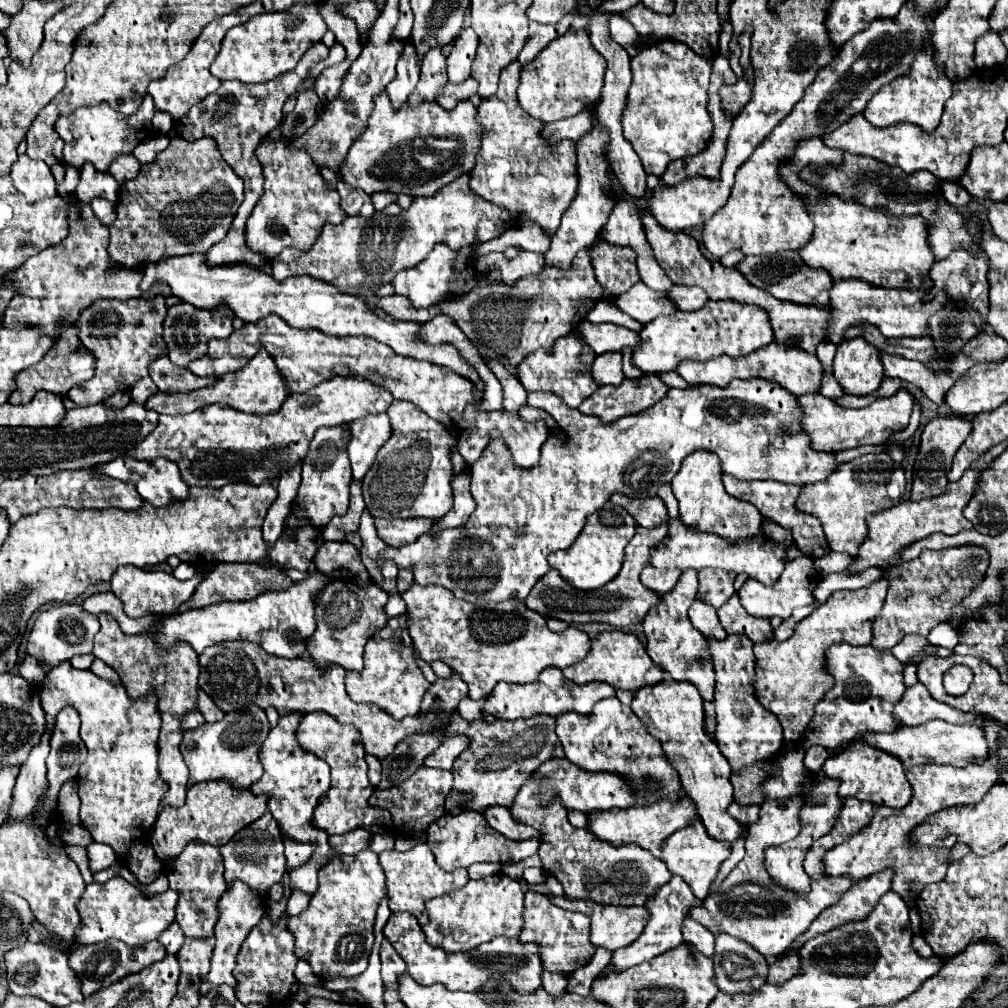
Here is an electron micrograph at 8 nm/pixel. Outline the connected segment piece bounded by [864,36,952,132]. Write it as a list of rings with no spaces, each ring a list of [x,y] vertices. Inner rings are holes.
[[[930,36],[926,38],[926,44],[920,50],[920,54],[916,56],[908,76],[900,76],[900,80],[886,84],[884,88],[880,88],[880,92],[876,92],[876,96],[872,96],[868,108],[864,110],[864,118],[870,124],[874,124],[876,128],[886,128],[896,122],[912,122],[926,132],[936,130],[936,126],[940,124],[940,116],[944,112],[944,104],[952,96],[952,82],[946,78],[940,66],[932,64],[932,46],[928,44]]]

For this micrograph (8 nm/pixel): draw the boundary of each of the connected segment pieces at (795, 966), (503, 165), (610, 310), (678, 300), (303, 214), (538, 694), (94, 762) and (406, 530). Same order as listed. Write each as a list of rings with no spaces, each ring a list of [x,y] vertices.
[[[784,952],[782,956],[778,956],[772,964],[770,964],[770,972],[766,982],[768,984],[782,984],[786,982],[790,976],[800,974],[800,960],[796,952]]]
[[[512,62],[500,74],[498,92],[484,98],[478,106],[478,120],[484,128],[482,148],[476,156],[470,188],[486,200],[500,204],[512,212],[518,222],[536,222],[548,236],[554,236],[562,214],[568,210],[578,192],[576,142],[548,142],[542,138],[544,122],[528,116],[516,100],[522,66]]]
[[[600,300],[596,304],[596,308],[588,314],[588,320],[592,320],[592,322],[612,322],[612,324],[626,326],[630,330],[636,330],[636,332],[642,330],[642,324],[640,322],[636,322],[634,318],[630,318],[628,314],[624,314],[620,308],[616,308],[608,300]]]
[[[674,284],[668,290],[668,298],[676,306],[676,310],[702,308],[704,306],[704,300],[708,300],[708,296],[704,296],[704,292],[700,292],[700,288],[682,286],[682,284]]]
[[[280,138],[274,142],[262,140],[256,148],[260,164],[264,168],[264,196],[260,204],[252,210],[246,230],[248,246],[254,252],[262,252],[268,258],[274,258],[284,250],[284,246],[310,248],[324,224],[340,224],[348,214],[340,208],[338,192],[322,178],[320,170],[304,150],[288,148],[288,140]]]
[[[546,668],[536,682],[530,684],[508,684],[500,682],[488,696],[484,704],[484,714],[496,716],[500,720],[518,720],[518,718],[530,718],[534,714],[550,714],[558,716],[562,712],[580,712],[586,714],[592,710],[592,706],[602,700],[614,696],[614,688],[608,688],[608,684],[600,682],[588,682],[588,684],[572,684],[572,680],[564,678],[560,668]]]
[[[62,662],[52,672],[46,674],[46,680],[40,684],[40,698],[42,708],[46,714],[56,716],[66,704],[76,706],[82,718],[80,736],[88,748],[88,758],[80,766],[78,772],[78,796],[80,796],[80,822],[92,834],[96,842],[112,846],[112,850],[122,856],[130,840],[146,834],[160,812],[160,804],[164,794],[168,792],[168,784],[162,780],[158,770],[158,734],[160,734],[160,712],[158,712],[158,696],[156,692],[148,690],[140,698],[130,698],[126,686],[122,682],[110,682],[98,678],[90,670],[76,670],[70,662]]]
[[[376,518],[374,524],[376,524],[376,530],[378,530],[378,536],[386,544],[400,548],[400,546],[416,540],[420,534],[428,532],[434,526],[434,520],[428,520],[428,518],[408,518],[408,520]]]

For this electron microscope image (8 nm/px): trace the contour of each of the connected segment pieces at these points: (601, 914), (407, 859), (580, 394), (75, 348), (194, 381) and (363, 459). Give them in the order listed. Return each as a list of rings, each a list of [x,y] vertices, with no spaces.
[[[552,896],[552,900],[564,910],[588,914],[592,918],[592,944],[608,950],[632,944],[642,934],[648,920],[644,906],[612,906],[592,900],[566,900],[564,896]]]
[[[416,844],[408,852],[396,852],[396,850],[382,852],[380,864],[382,864],[382,870],[386,874],[390,910],[392,912],[410,912],[418,918],[420,924],[428,922],[428,912],[426,912],[426,906],[424,906],[426,900],[436,898],[436,896],[444,896],[444,894],[458,890],[458,888],[464,888],[470,880],[466,868],[458,868],[458,870],[452,870],[452,872],[442,870],[436,864],[428,844]]]
[[[564,336],[564,338],[556,340],[556,348],[552,354],[532,352],[532,356],[526,356],[518,368],[522,386],[528,392],[534,392],[534,390],[552,392],[552,394],[560,396],[564,400],[564,404],[568,404],[570,408],[578,408],[598,388],[596,382],[592,380],[590,372],[580,368],[580,362],[578,362],[580,350],[582,350],[582,344],[574,336]]]
[[[64,334],[58,344],[54,344],[48,350],[48,356],[40,360],[40,364],[34,364],[32,368],[26,368],[16,376],[16,390],[10,396],[12,404],[26,404],[32,400],[32,396],[40,390],[52,392],[52,394],[66,394],[72,386],[90,380],[94,376],[94,366],[96,358],[80,344],[80,338],[76,334]]]
[[[162,356],[150,364],[150,378],[160,388],[160,392],[190,392],[204,386],[212,386],[220,380],[212,376],[200,378],[186,368],[176,368],[176,364],[168,360],[168,356]]]
[[[372,414],[364,420],[354,420],[350,424],[352,440],[348,444],[348,456],[352,462],[354,480],[362,480],[362,476],[372,466],[376,452],[392,434],[390,422],[386,414]]]

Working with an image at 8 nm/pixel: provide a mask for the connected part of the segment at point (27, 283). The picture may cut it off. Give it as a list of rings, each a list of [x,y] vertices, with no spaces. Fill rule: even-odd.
[[[66,166],[66,180],[56,188],[60,196],[72,200],[72,208],[68,214],[70,220],[70,234],[60,242],[56,248],[46,248],[44,252],[28,258],[22,268],[8,274],[8,282],[12,282],[18,292],[12,298],[8,310],[4,312],[4,324],[24,322],[24,324],[36,324],[42,326],[44,332],[52,334],[54,326],[64,320],[64,324],[74,324],[76,318],[84,308],[88,308],[92,302],[102,298],[116,298],[116,300],[128,300],[128,298],[146,298],[152,300],[154,296],[172,296],[168,284],[154,284],[150,290],[140,290],[142,270],[128,270],[122,268],[122,264],[116,264],[108,252],[106,252],[106,236],[108,228],[100,224],[90,210],[90,206],[80,204],[74,200],[74,188],[76,180],[80,176],[80,170],[76,166]]]

